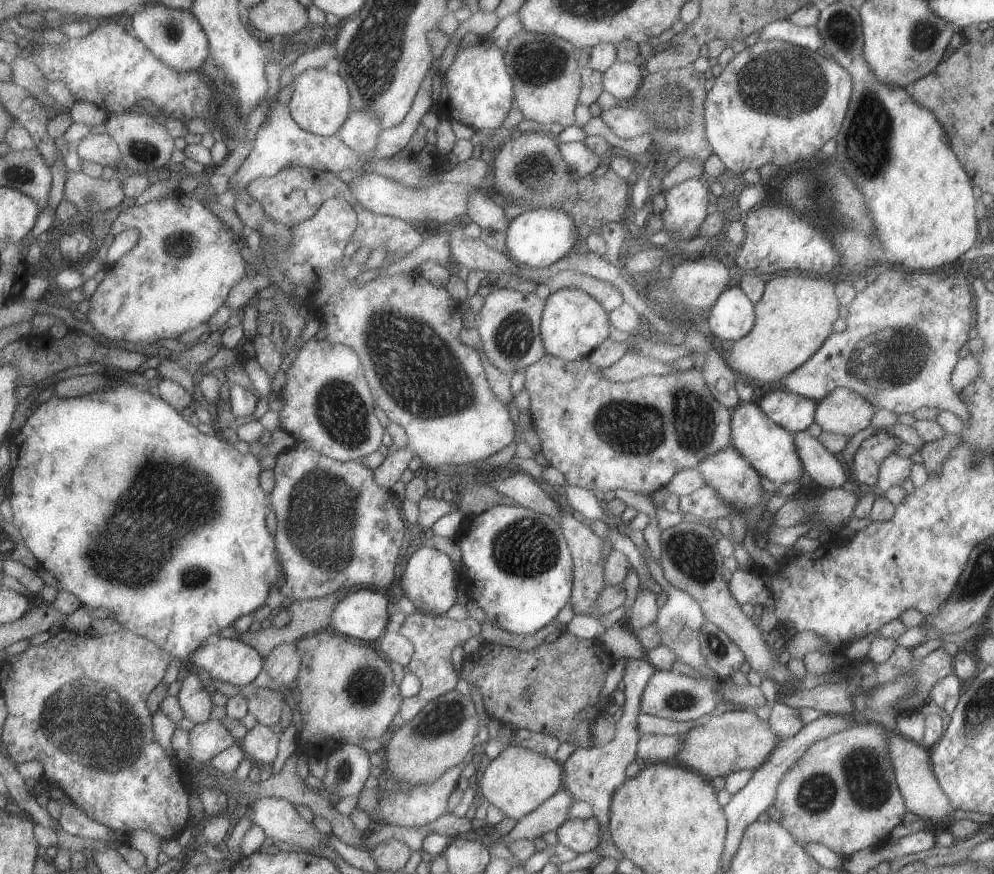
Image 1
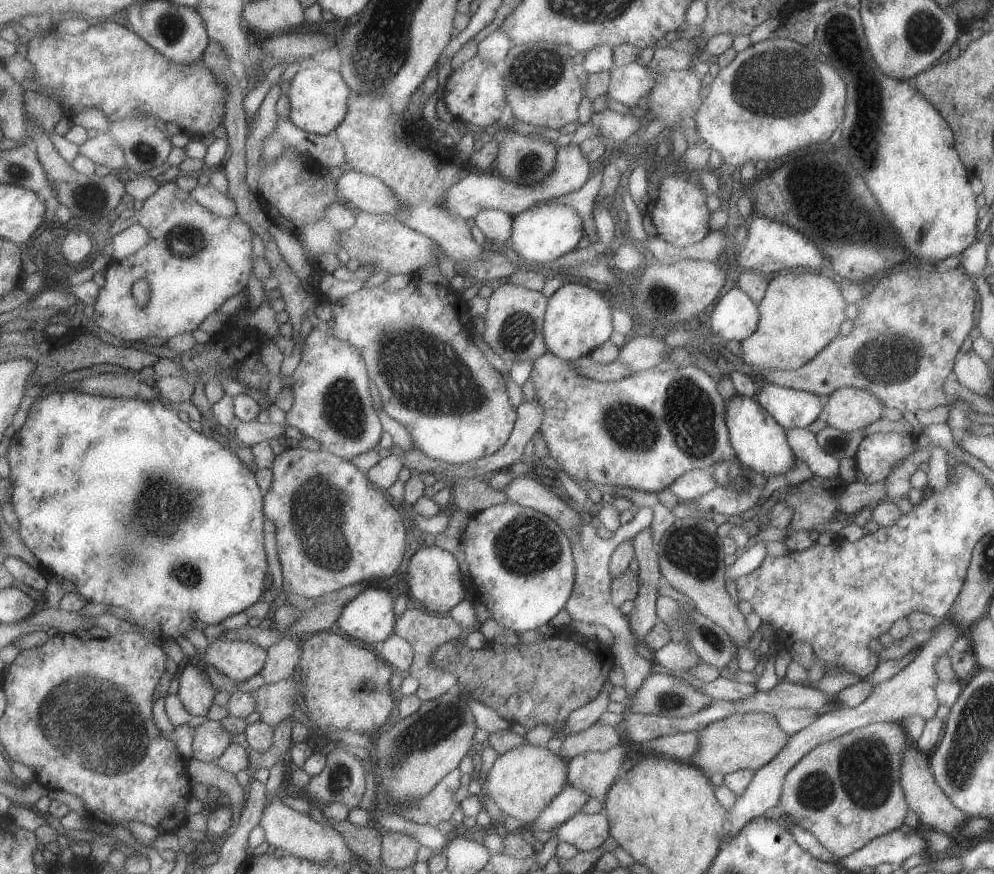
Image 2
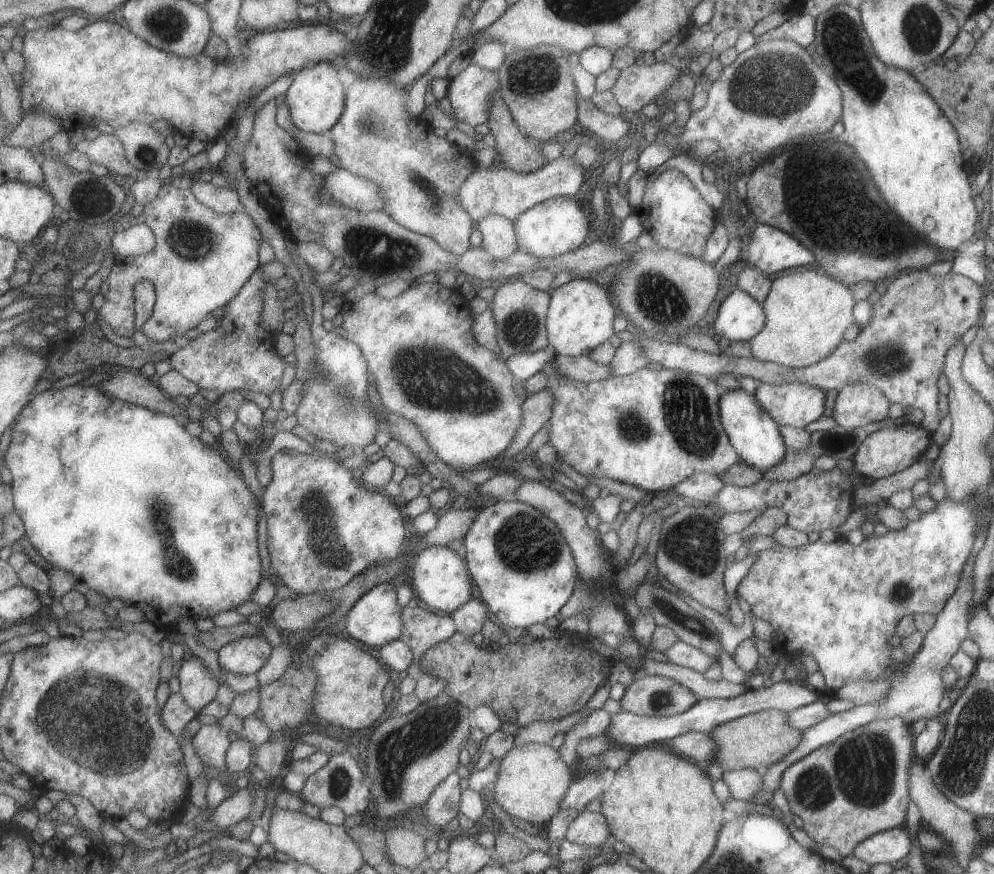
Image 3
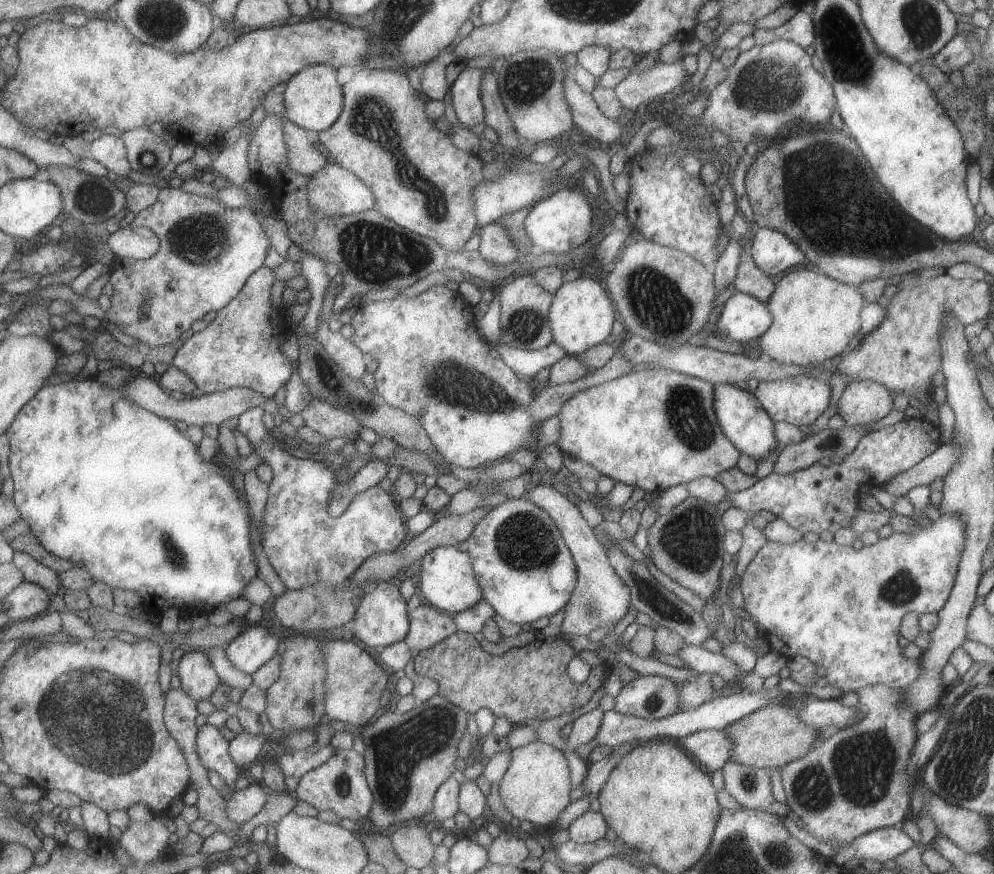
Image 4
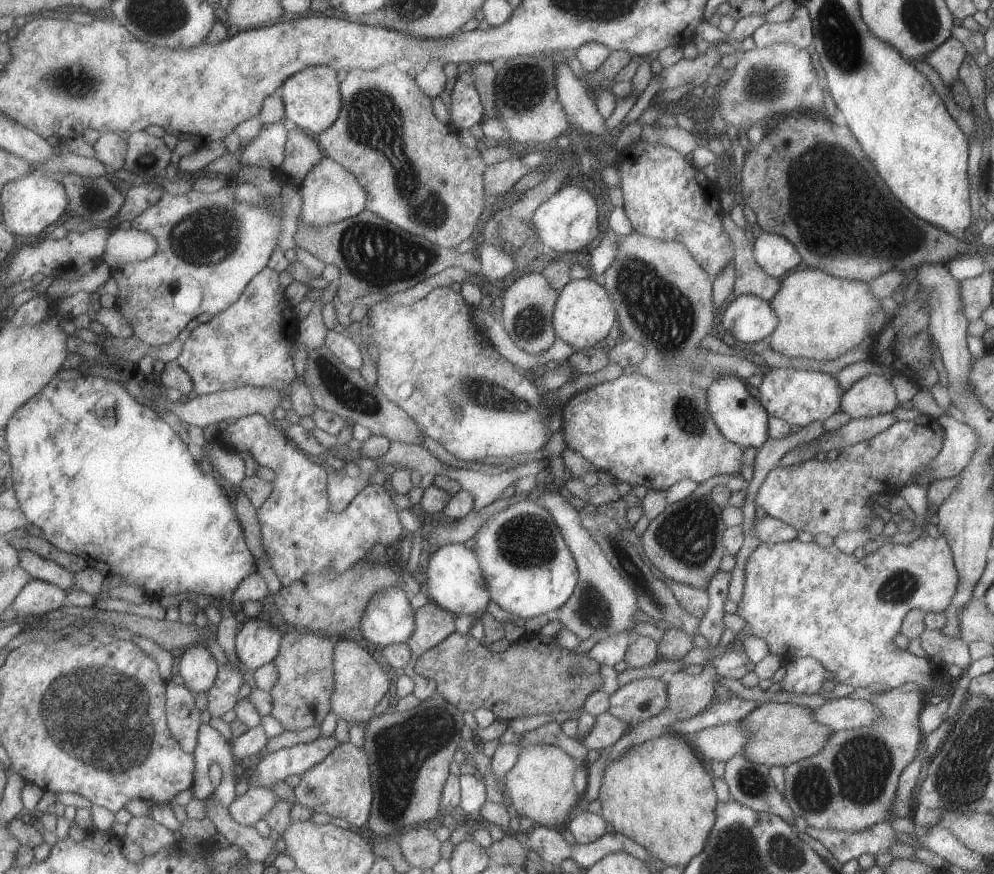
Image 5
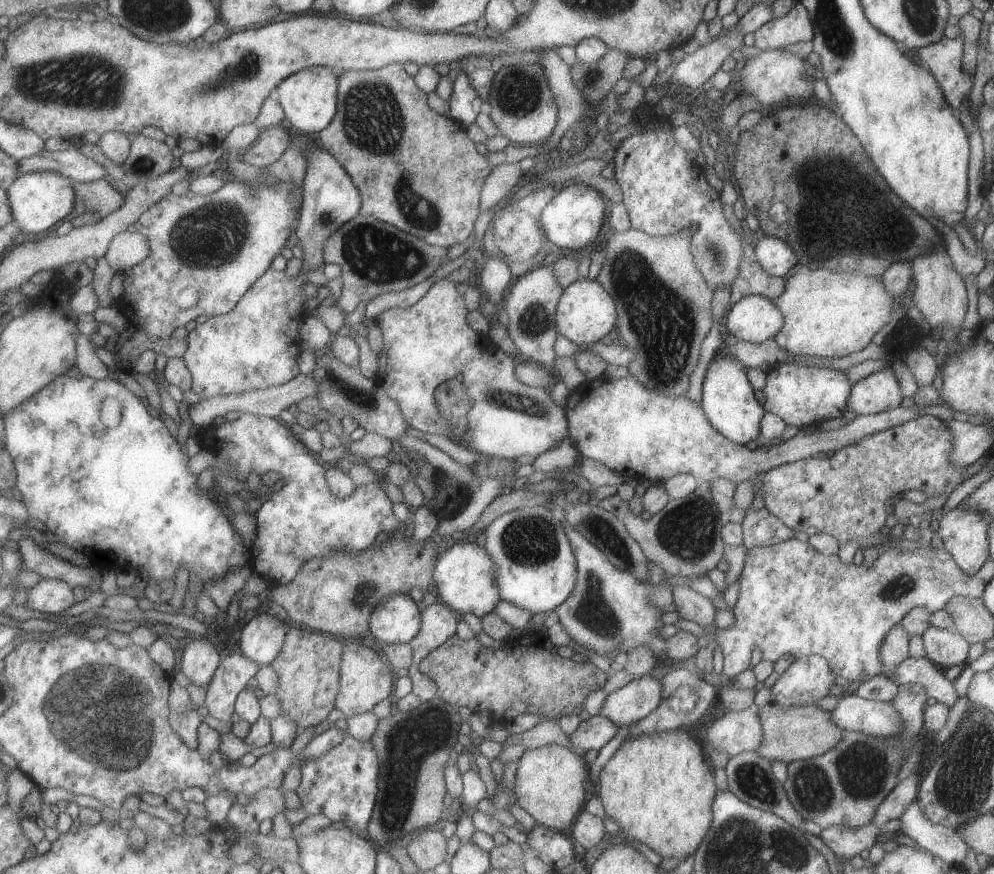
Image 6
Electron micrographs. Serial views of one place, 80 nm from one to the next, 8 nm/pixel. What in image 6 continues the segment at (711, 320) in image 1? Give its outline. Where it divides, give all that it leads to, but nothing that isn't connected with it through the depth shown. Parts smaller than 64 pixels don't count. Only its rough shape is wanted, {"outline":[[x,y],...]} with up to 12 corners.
{"outline":[[758,295],[735,302],[723,321],[737,340],[757,344],[783,326]]}

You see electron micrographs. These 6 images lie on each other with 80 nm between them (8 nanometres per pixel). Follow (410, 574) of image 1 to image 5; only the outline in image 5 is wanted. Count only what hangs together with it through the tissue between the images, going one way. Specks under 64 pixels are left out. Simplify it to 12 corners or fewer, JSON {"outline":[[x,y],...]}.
{"outline":[[430,551],[425,592],[458,616],[493,602],[477,551]]}

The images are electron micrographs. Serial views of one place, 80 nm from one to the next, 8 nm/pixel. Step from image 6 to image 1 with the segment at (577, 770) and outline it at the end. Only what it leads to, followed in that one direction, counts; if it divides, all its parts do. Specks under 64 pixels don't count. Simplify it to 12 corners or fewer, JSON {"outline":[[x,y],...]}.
{"outline":[[509,745],[482,800],[518,821],[562,788],[562,765]]}

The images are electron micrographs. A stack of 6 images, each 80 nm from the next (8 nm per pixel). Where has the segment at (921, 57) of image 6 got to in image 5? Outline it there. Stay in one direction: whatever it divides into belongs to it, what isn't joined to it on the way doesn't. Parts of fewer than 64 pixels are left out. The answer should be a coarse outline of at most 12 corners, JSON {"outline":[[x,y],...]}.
{"outline":[[949,36],[923,58],[935,69],[949,95],[965,55]]}

